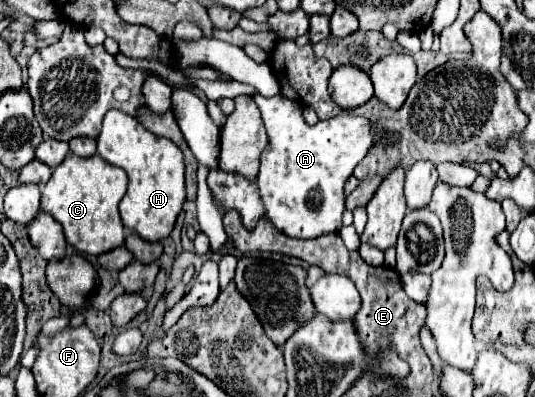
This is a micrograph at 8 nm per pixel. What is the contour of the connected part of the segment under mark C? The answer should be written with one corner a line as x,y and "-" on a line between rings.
68,155
52,173
52,177
48,179
48,183
44,185
42,191
42,211
50,213
62,227
64,227
64,235
66,241
76,247
80,253
86,255
102,255
106,251
112,251
116,247
120,247
124,243
124,233
122,233
122,221
120,221
120,213
118,213
118,203
126,193
126,185
128,185
128,175
124,173
124,169
110,165
108,161
104,161
100,155
92,155
92,157
76,157
76,155

